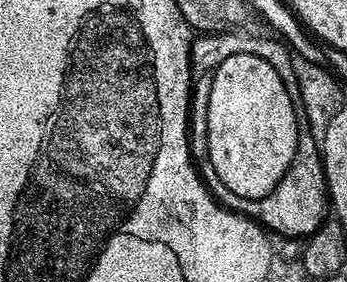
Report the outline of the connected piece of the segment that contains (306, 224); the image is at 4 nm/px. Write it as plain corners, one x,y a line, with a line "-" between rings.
301,126
298,130
298,146
294,158
290,162
286,174
282,174
278,186
274,186
274,190
270,194
257,200
238,198
231,192
225,191
221,191
219,195
219,203
223,204
228,211
237,212
239,216
255,220
269,233
277,232
280,236
307,238
320,229
330,212
328,182
324,179
324,157
321,145
316,141
310,129

